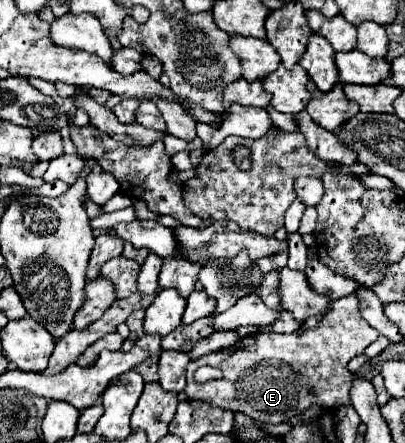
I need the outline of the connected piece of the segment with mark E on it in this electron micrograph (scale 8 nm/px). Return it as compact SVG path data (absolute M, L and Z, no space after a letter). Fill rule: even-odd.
M347 295L333 301L331 311L313 329L299 329L291 335L255 333L237 341L233 347L191 361L187 367L187 397L203 399L235 413L241 411L265 423L285 423L291 417L301 415L313 403L325 407L351 405L351 373L347 363L379 337L379 331L365 323L359 307L359 297ZM203 365L221 369L223 379L197 383L193 373Z

